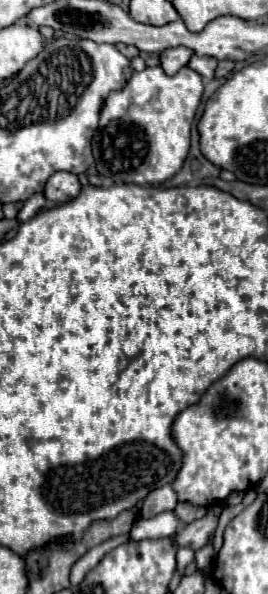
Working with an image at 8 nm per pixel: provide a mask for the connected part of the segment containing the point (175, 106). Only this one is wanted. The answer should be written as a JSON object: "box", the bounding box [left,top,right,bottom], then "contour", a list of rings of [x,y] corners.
{"box":[92,66,202,184],"contour":[[[160,66],[146,68],[142,72],[134,72],[122,90],[112,92],[106,98],[106,104],[100,114],[100,126],[92,138],[92,152],[96,160],[96,168],[102,176],[112,178],[114,182],[128,184],[158,184],[172,178],[190,148],[190,124],[196,116],[200,98],[202,98],[202,76],[184,66],[174,76],[166,76]]]}

